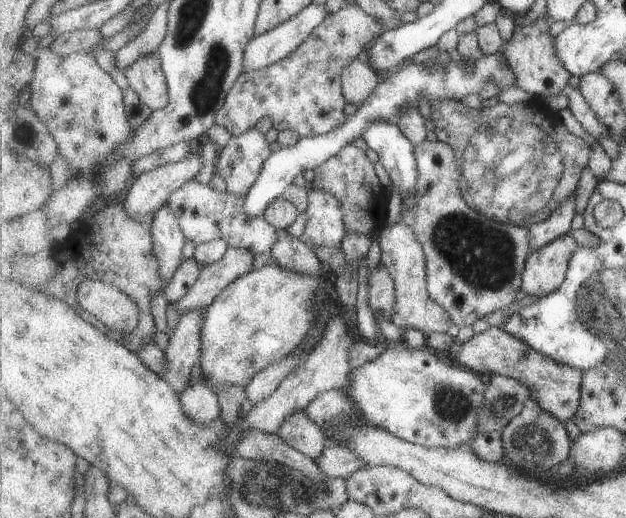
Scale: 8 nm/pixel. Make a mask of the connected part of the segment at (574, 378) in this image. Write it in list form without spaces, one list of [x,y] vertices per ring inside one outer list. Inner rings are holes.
[[[491,326],[484,332],[475,333],[462,345],[455,343],[445,356],[466,368],[484,374],[485,378],[492,376],[515,378],[530,389],[532,398],[536,399],[545,411],[551,412],[565,423],[576,420],[582,402],[584,371],[577,366],[565,365],[555,358],[546,356],[502,327]]]

